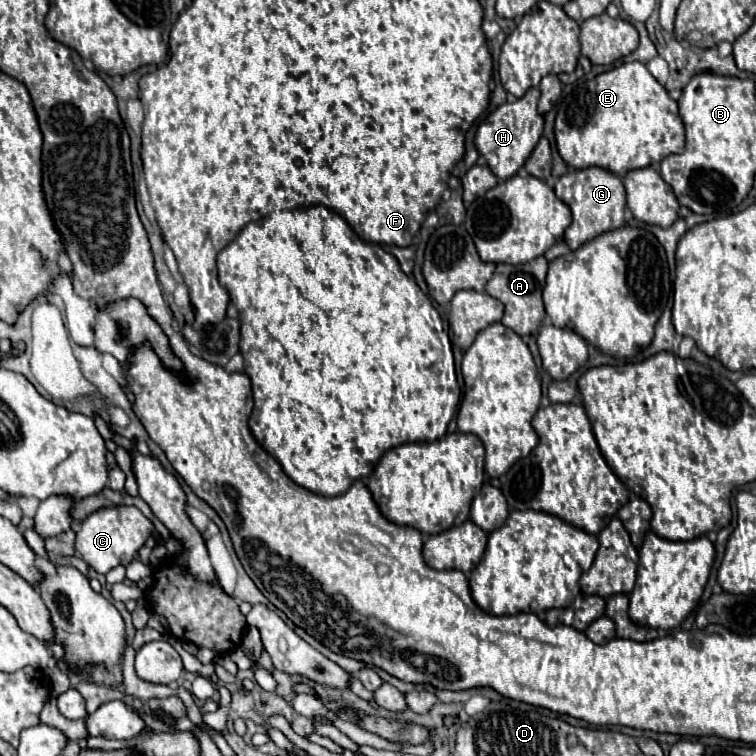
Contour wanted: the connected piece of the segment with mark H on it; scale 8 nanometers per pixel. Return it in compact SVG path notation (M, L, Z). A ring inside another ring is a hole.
M529 89L517 101L499 105L477 129L475 147L487 159L487 165L501 181L513 177L523 167L523 163L535 149L539 137L543 135L543 117L537 111L537 101L539 101L539 89Z

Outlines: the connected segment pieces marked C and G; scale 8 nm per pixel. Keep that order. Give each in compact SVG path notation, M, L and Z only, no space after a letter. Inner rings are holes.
M109 507L109 509L95 511L81 523L81 531L77 533L75 539L75 549L79 551L79 557L89 567L93 567L101 575L107 575L117 565L129 565L131 561L137 561L139 549L147 543L151 535L159 543L163 543L169 549L169 553L177 553L177 555L181 553L179 543L173 537L161 539L159 533L155 531L155 525L137 507Z
M585 167L585 169L571 169L561 175L555 183L555 195L567 203L571 209L573 221L565 231L565 243L569 249L577 249L579 245L587 243L589 239L597 237L603 231L617 229L623 225L623 211L625 211L625 187L619 175L601 169L601 167Z

